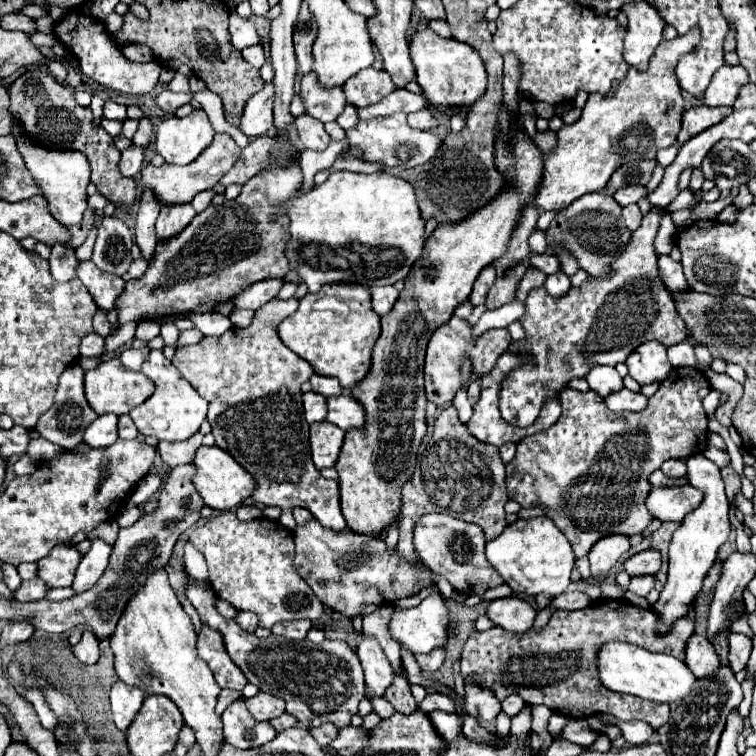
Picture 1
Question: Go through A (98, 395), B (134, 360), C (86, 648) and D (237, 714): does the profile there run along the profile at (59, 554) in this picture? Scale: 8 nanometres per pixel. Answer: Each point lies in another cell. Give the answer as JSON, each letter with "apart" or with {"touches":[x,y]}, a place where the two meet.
{"A":"apart","B":"apart","C":"apart","D":"apart"}

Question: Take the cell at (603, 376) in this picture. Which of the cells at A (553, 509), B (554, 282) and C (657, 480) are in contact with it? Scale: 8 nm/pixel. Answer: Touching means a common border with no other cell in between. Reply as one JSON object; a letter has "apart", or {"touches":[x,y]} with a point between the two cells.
{"A":{"touches":[597,393]},"B":"apart","C":"apart"}

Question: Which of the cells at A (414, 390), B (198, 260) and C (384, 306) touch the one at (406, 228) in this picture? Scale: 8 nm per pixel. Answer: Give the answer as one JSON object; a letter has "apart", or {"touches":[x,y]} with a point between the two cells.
{"A":{"touches":[416,260]},"B":{"touches":[288,240]},"C":{"touches":[381,285]}}

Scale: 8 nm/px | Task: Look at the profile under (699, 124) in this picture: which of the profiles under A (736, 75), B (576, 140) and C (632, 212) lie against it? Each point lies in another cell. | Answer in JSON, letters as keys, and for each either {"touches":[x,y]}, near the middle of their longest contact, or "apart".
{"A":{"touches":[715,106]},"B":{"touches":[680,126]},"C":"apart"}

